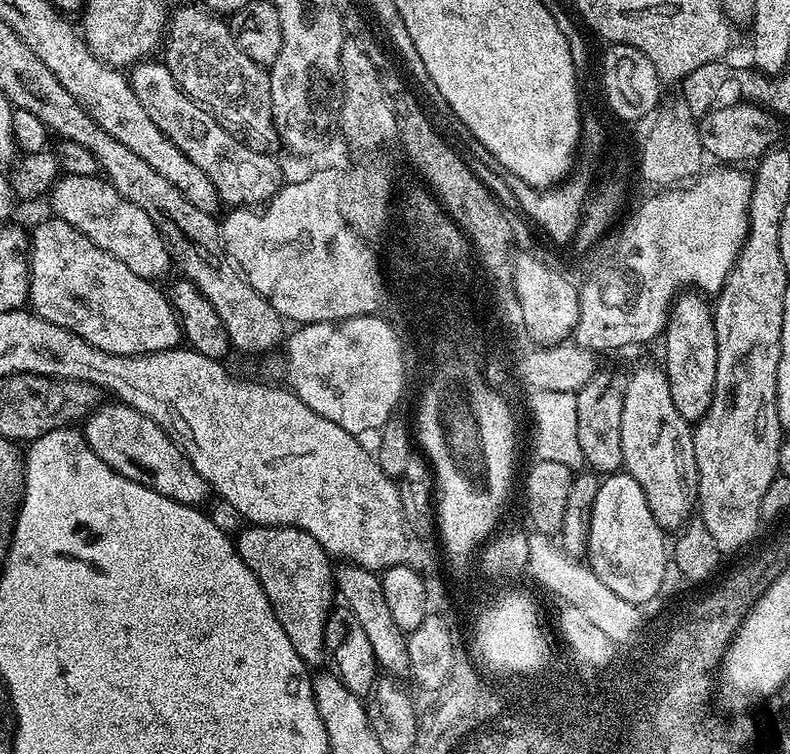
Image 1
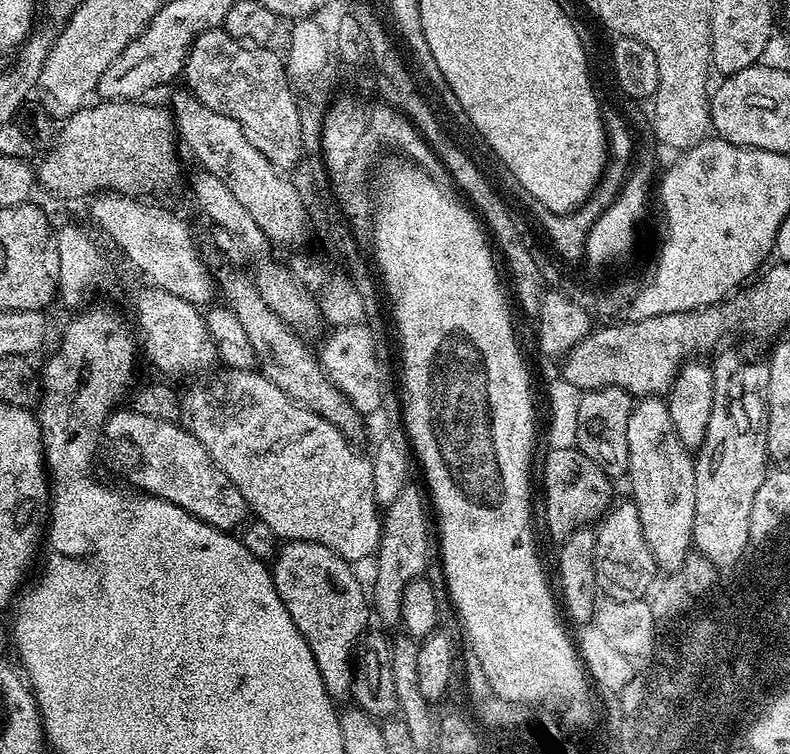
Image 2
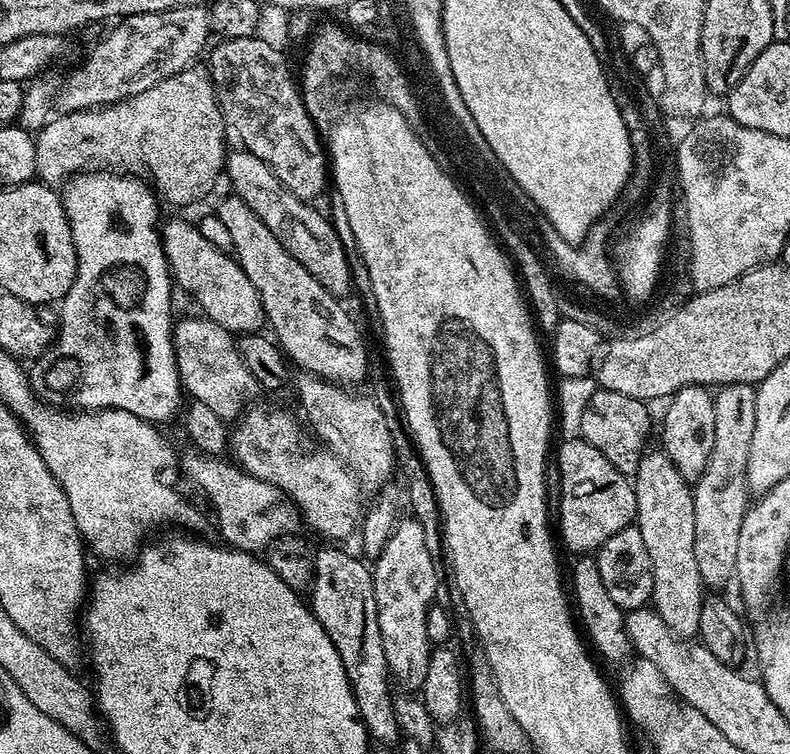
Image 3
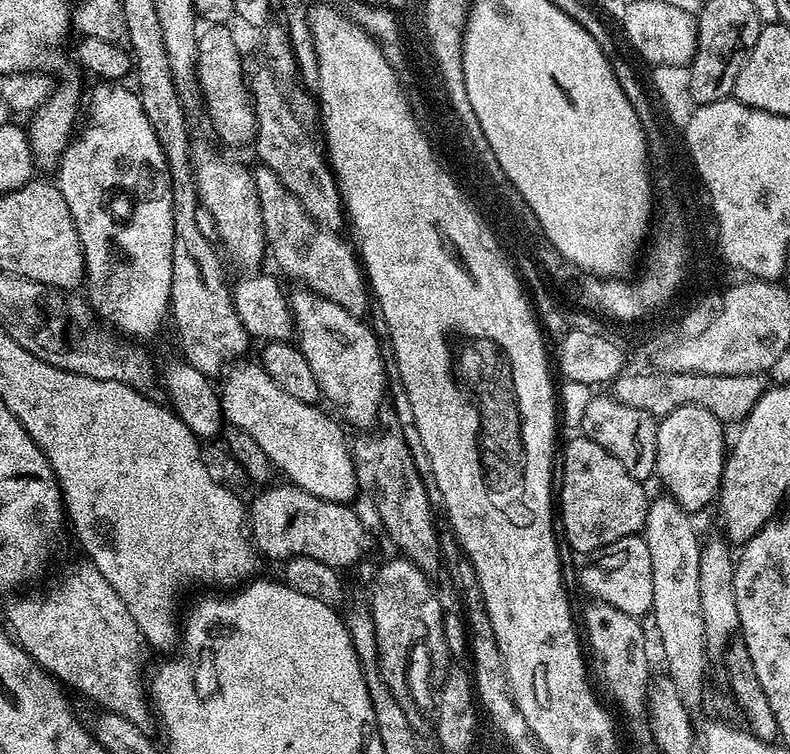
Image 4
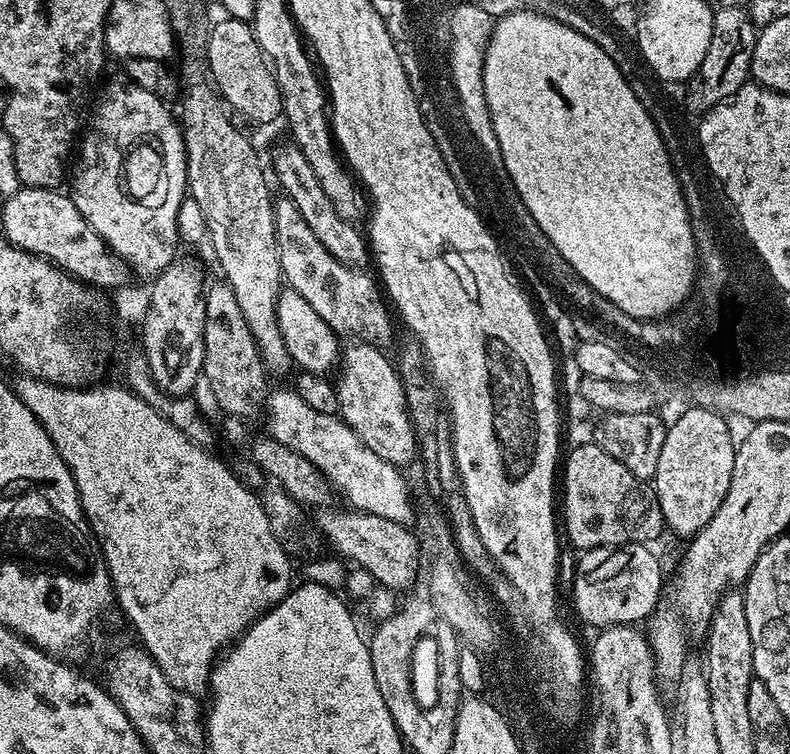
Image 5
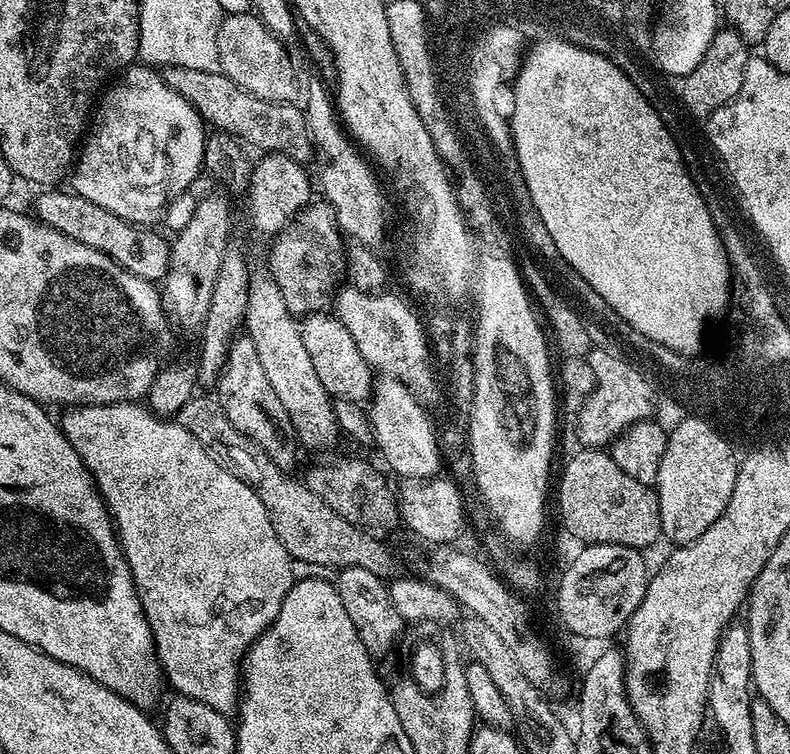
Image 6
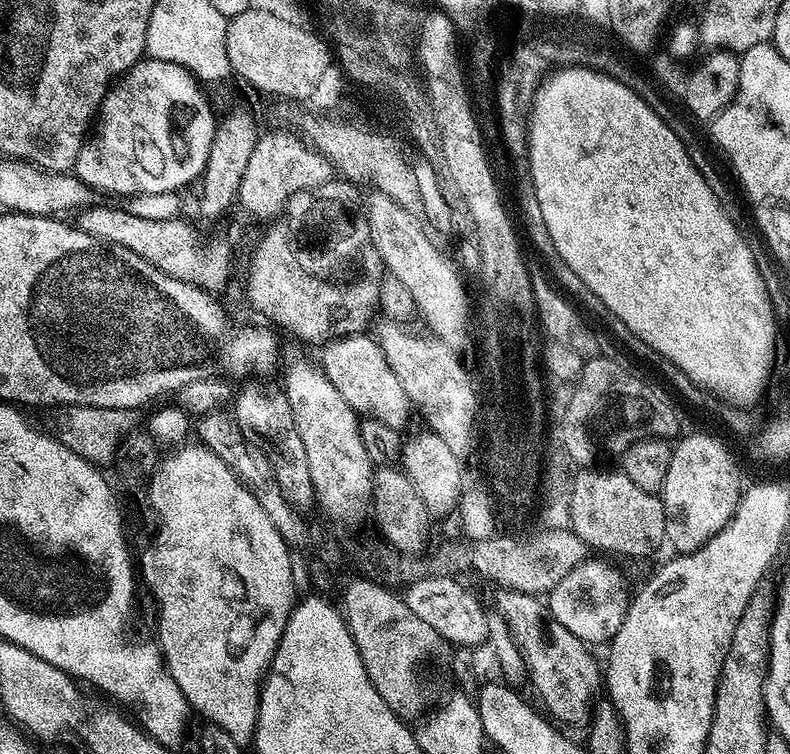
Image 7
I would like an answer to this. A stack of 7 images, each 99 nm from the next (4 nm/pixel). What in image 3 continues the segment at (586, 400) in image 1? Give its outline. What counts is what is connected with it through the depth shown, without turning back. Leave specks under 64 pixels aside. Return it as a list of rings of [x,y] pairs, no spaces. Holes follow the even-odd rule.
[[[601,387],[592,395],[590,402],[586,402],[586,410],[582,410],[580,436],[590,442],[594,450],[606,454],[606,458],[621,474],[635,477],[640,459],[646,451],[644,443],[648,440],[648,431],[652,428],[652,416],[648,408],[649,405],[643,400]]]

